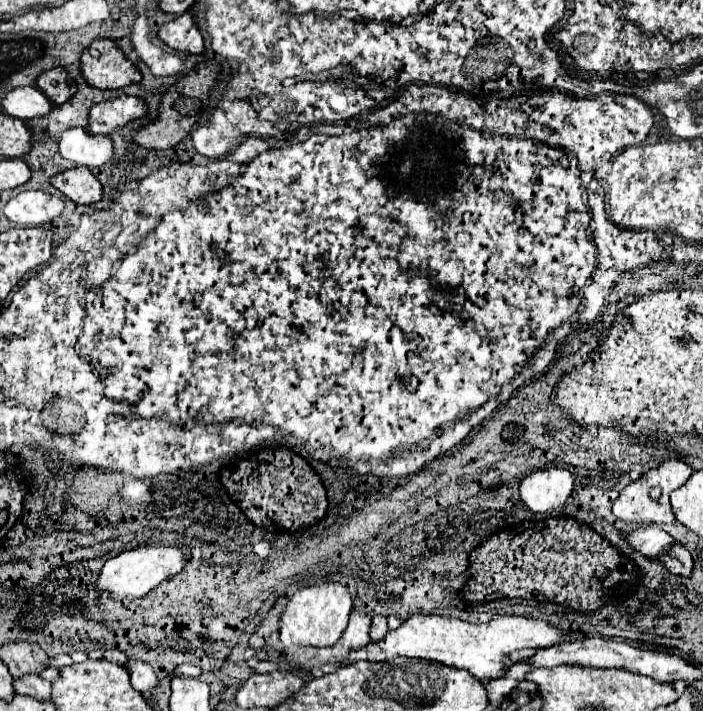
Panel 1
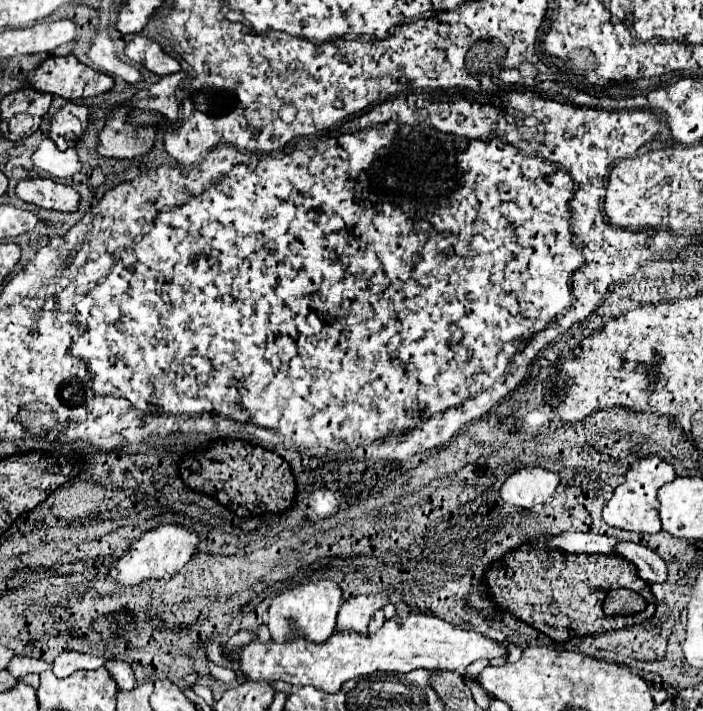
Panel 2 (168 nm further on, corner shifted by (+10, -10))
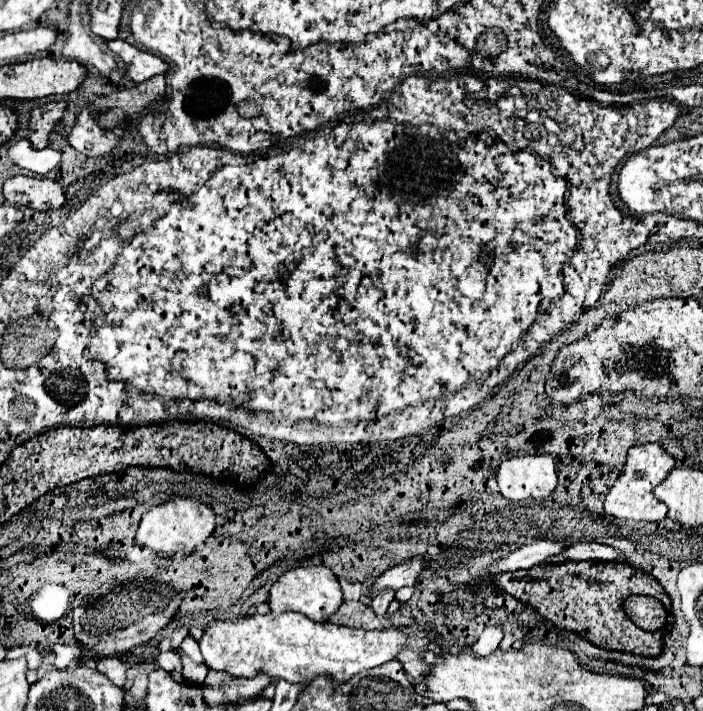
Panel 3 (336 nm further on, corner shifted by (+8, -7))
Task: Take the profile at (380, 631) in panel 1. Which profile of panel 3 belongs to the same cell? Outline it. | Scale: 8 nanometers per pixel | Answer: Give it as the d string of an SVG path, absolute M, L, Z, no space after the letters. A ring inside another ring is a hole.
M382 591L380 595L376 595L376 597L372 599L372 611L374 611L380 619L384 619L386 609L388 609L388 605L392 603L392 599L394 599L394 591Z

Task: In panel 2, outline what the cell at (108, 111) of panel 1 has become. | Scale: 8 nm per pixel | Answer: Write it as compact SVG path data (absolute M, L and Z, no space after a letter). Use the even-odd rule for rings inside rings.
M68 102L62 110L58 110L58 114L54 114L50 126L50 138L58 144L60 150L74 148L74 144L82 138L82 134L88 128L90 114L92 108L74 102Z

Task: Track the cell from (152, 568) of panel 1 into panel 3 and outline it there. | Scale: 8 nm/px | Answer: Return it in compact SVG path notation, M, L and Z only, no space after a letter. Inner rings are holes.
M172 497L156 507L150 507L150 511L142 515L136 531L136 543L154 547L154 551L164 555L190 555L196 545L204 543L212 535L216 527L214 519L214 509L208 503L202 503L194 497Z

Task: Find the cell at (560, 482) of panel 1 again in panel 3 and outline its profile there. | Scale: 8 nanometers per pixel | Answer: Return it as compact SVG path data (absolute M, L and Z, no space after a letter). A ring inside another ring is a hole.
M522 455L504 459L498 469L498 491L512 501L544 499L556 487L556 463L550 455Z

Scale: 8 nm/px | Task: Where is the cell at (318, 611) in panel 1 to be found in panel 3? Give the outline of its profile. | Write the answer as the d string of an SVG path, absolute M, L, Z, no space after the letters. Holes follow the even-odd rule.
M314 565L312 567L296 567L296 569L282 573L280 579L272 585L270 597L268 597L268 605L274 615L286 613L286 611L300 611L318 623L328 621L328 617L332 613L336 613L340 603L342 603L340 583L338 583L336 575L328 567L322 567L322 565L320 567L314 567Z

